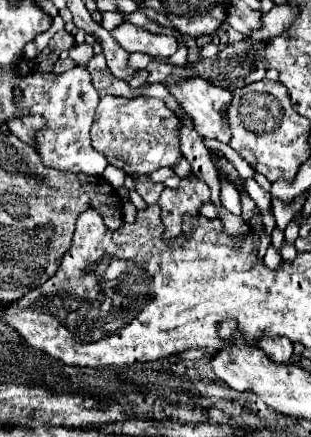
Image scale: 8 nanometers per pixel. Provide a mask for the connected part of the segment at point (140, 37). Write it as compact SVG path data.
M124 22L114 28L112 36L116 38L116 42L120 42L120 46L124 46L124 50L142 52L154 58L170 58L178 50L174 36L152 34L150 30L134 26L130 22Z

